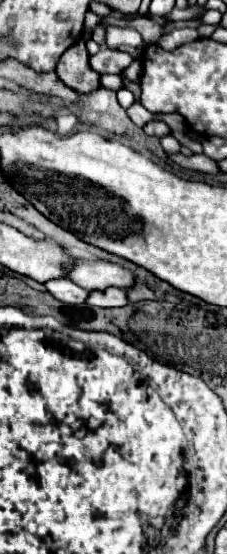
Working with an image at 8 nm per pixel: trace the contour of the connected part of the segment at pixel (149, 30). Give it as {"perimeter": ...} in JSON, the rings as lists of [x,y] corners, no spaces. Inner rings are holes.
{"perimeter":[[[138,16],[131,20],[105,17],[105,23],[107,25],[117,25],[117,27],[133,27],[133,29],[137,29],[143,35],[145,43],[157,43],[159,37],[163,35],[163,27],[161,25],[143,16]]]}

